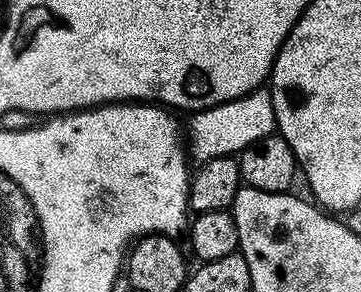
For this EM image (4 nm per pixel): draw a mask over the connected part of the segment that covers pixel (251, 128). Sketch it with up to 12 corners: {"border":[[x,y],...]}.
{"border":[[265,87],[187,121],[192,160],[239,155],[274,136]]}

